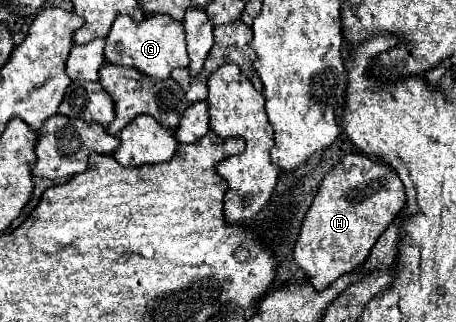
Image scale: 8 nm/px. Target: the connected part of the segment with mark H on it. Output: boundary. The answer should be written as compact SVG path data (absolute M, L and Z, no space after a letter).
M363 153L345 155L325 175L295 243L295 263L305 271L315 291L323 291L341 275L359 269L403 205L403 183L391 167L375 163Z

